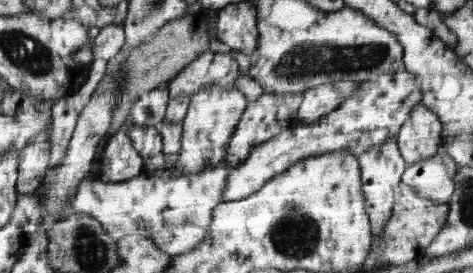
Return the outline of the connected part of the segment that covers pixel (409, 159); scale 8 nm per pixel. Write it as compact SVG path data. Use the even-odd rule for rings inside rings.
M422 103L412 107L410 116L397 134L399 151L408 165L434 156L443 136L439 116Z

